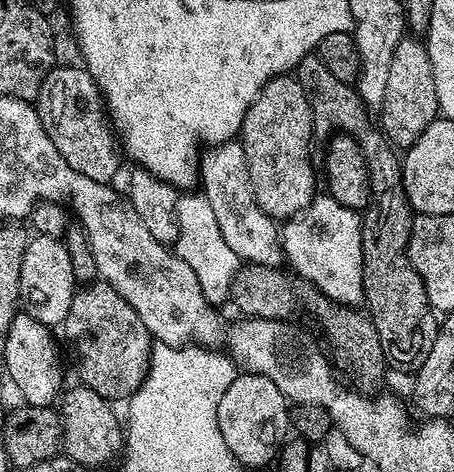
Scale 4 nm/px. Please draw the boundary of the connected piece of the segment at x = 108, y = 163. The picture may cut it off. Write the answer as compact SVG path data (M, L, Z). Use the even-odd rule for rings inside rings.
M54 66L51 71L45 73L43 85L37 96L35 109L39 114L39 121L46 130L50 142L57 147L59 154L78 173L86 178L91 178L102 183L111 183L120 166L120 150L115 131L109 121L106 121L106 114L103 107L103 97L97 89L87 69L77 66Z

